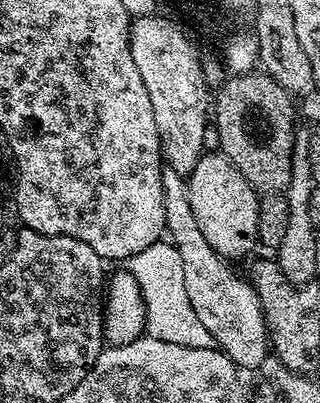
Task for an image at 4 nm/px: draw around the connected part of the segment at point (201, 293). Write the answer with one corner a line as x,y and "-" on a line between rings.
164,167
161,172
164,190
164,218
166,233
179,250
183,261
183,283
200,323
214,338
216,347
231,358
238,369
258,371
269,357
269,330
258,292
246,277
237,276
224,257
211,249
191,210
189,185
175,170

